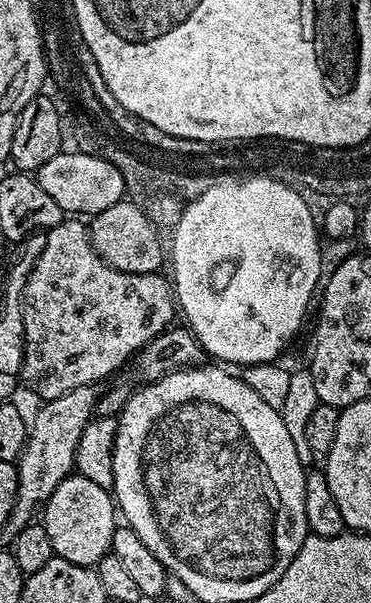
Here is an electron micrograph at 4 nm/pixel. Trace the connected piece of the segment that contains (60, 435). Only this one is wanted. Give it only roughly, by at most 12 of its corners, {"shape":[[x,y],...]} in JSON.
{"shape":[[92,387],[39,404],[16,463],[35,516],[73,474]]}

